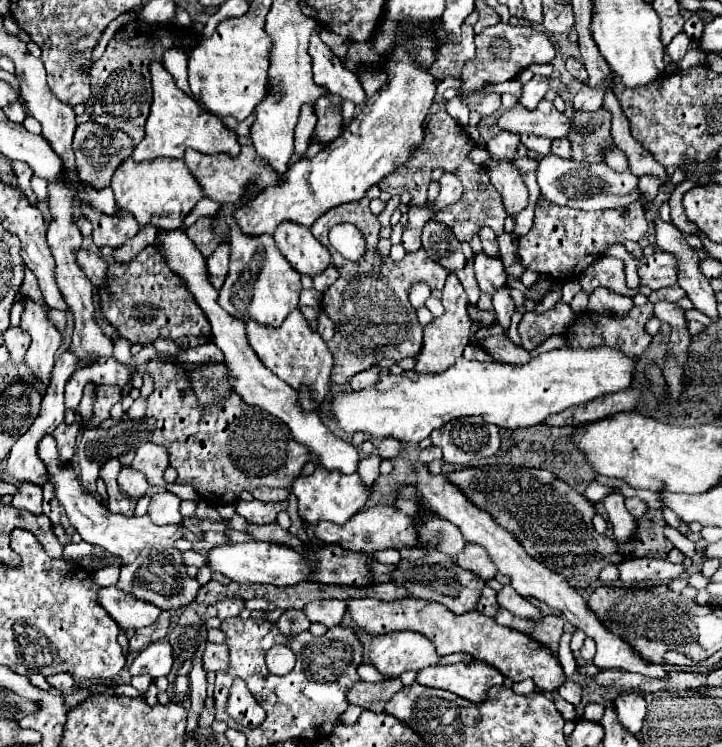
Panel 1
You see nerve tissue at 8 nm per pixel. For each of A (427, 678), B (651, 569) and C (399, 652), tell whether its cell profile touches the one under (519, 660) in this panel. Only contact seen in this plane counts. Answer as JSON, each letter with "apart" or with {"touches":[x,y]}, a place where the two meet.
{"A":{"touches":[491,664]},"B":"apart","C":{"touches":[427,639]}}

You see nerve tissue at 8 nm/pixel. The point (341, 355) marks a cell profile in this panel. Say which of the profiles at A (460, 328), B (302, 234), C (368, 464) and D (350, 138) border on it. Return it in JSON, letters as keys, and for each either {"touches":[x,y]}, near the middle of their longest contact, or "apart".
{"A":{"touches":[422,341]},"B":{"touches":[321,243]},"C":"apart","D":{"touches":[334,207]}}

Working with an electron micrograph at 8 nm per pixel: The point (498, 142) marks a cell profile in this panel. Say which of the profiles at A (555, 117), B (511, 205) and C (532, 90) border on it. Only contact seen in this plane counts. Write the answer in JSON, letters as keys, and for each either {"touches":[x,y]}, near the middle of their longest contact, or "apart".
{"A":{"touches":[510,131]},"B":{"touches":[501,159]},"C":"apart"}

